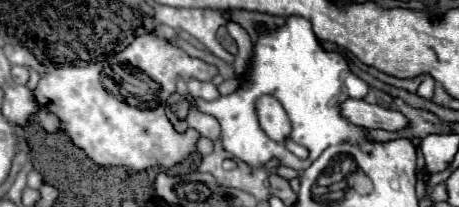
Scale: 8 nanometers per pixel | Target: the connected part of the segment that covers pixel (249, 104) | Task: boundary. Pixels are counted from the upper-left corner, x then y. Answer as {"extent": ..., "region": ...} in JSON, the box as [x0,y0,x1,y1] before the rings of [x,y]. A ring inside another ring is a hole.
{"extent":[193,16,369,172],"region":[[[289,16],[283,26],[273,30],[261,24],[255,28],[259,36],[253,44],[253,58],[243,84],[233,94],[219,96],[211,102],[201,98],[193,100],[193,106],[199,112],[209,114],[219,122],[223,150],[233,160],[241,160],[251,168],[259,168],[271,158],[277,158],[281,166],[303,172],[309,164],[313,164],[313,160],[317,160],[317,156],[321,156],[325,148],[333,144],[353,144],[355,148],[361,148],[369,136],[363,128],[349,124],[349,120],[341,116],[341,104],[349,98],[365,98],[369,86],[349,70],[345,58],[337,52],[325,52],[311,30],[311,22],[301,16]],[[263,94],[269,94],[281,102],[291,120],[289,138],[309,148],[311,154],[307,160],[293,156],[285,144],[271,140],[259,126],[255,102]]]}

